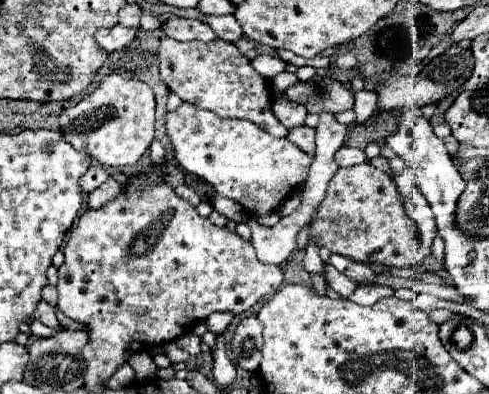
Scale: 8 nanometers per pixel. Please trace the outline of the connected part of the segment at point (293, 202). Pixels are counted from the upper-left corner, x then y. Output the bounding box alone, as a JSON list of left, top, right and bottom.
[280,192,300,216]

